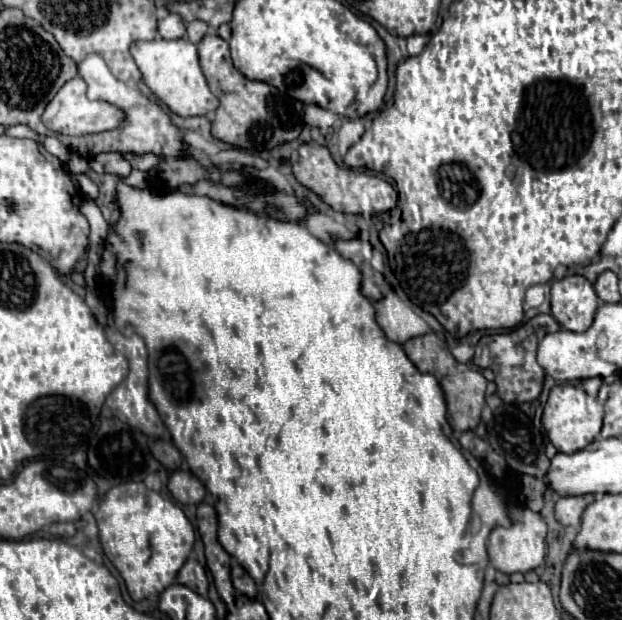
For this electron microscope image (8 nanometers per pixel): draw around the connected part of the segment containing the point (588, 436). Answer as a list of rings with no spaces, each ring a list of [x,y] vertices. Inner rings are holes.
[[[558,384],[550,390],[548,402],[544,406],[542,426],[550,442],[556,446],[556,450],[570,454],[582,450],[586,444],[598,438],[602,430],[602,416],[604,416],[604,406],[594,396],[588,396],[582,388],[576,388],[572,384]]]

